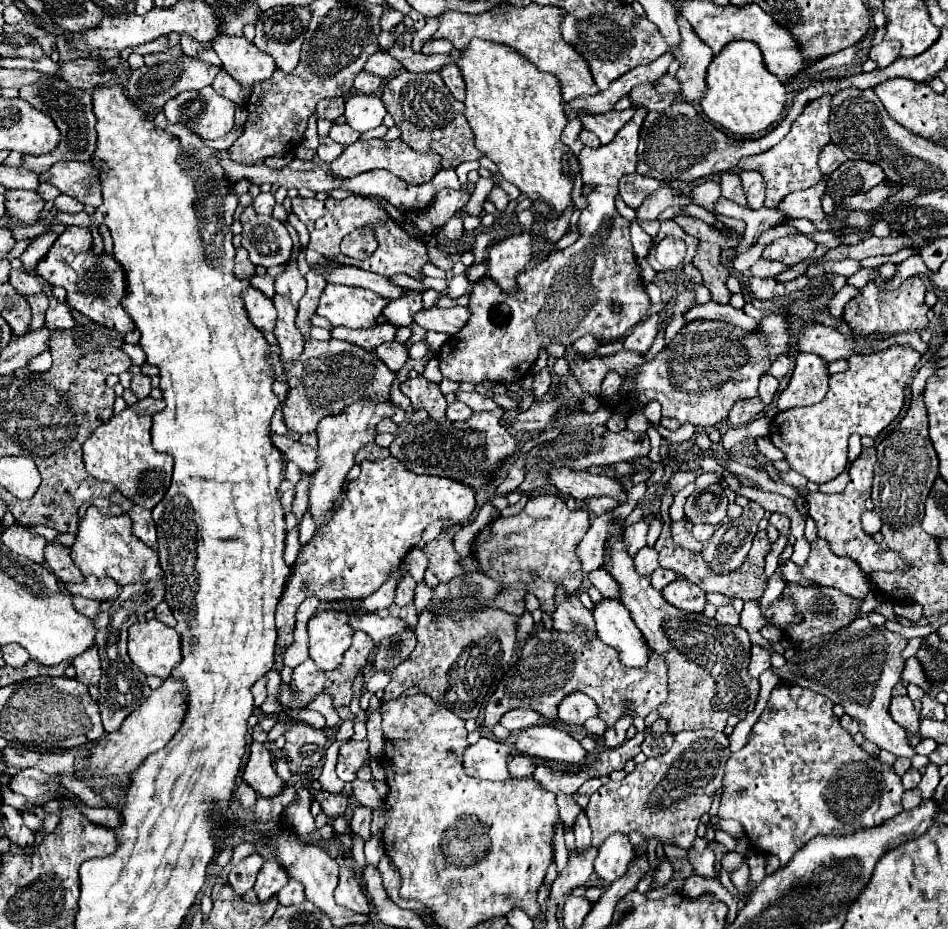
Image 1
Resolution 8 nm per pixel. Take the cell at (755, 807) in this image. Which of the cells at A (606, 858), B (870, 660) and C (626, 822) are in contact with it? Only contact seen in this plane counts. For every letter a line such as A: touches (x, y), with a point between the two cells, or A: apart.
A: apart
B: touches (810, 689)
C: touches (724, 771)

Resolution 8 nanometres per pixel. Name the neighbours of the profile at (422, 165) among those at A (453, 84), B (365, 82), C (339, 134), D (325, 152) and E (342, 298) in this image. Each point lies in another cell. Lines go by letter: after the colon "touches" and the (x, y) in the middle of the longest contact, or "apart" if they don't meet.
A: apart
B: apart
C: touches (352, 143)
D: touches (338, 156)
E: apart

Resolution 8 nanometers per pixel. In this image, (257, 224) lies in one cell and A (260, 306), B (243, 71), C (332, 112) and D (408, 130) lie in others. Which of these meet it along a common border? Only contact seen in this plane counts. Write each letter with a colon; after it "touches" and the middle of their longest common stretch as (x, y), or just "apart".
A: apart
B: apart
C: apart
D: apart

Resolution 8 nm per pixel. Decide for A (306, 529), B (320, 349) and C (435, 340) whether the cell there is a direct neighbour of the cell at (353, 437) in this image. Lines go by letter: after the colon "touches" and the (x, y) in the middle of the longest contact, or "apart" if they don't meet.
A: touches (312, 517)
B: touches (349, 405)
C: apart

